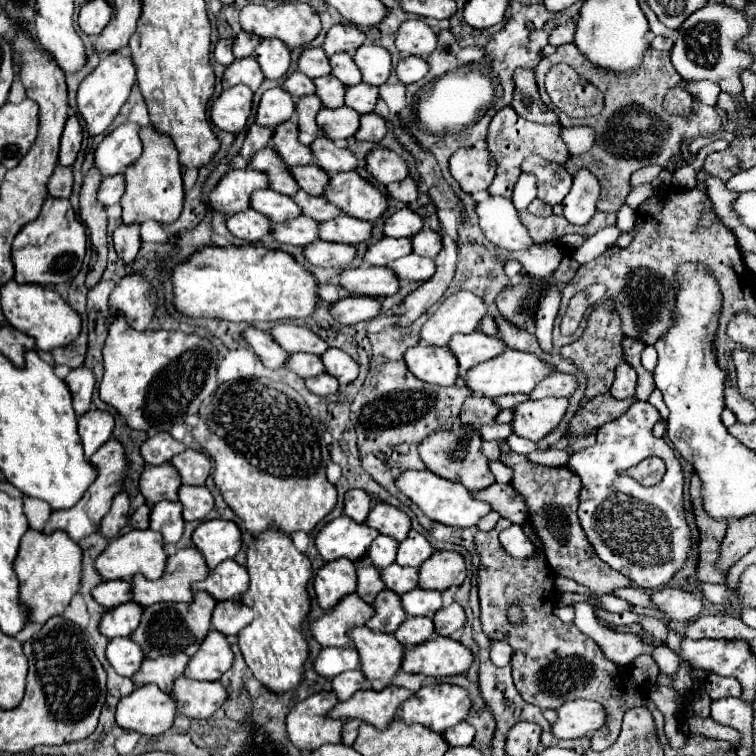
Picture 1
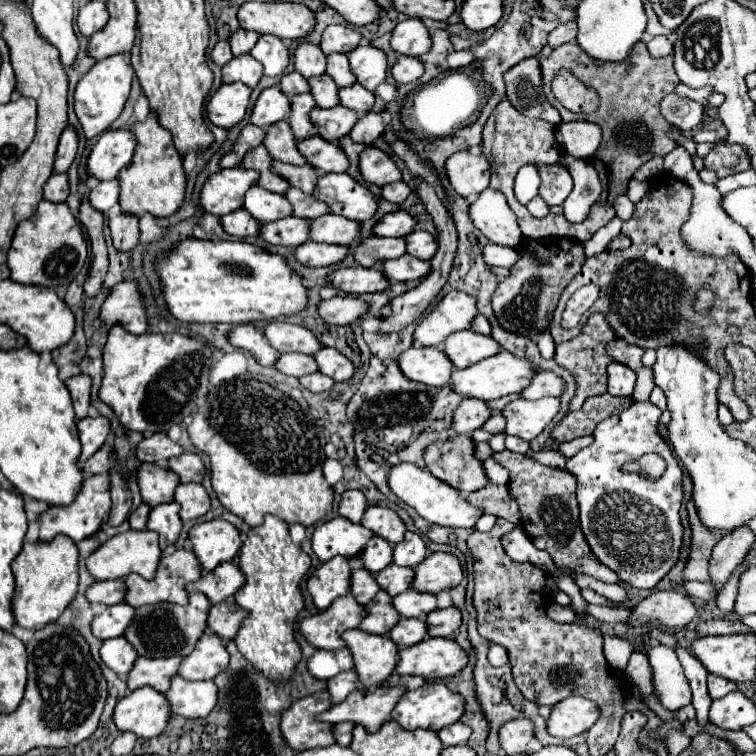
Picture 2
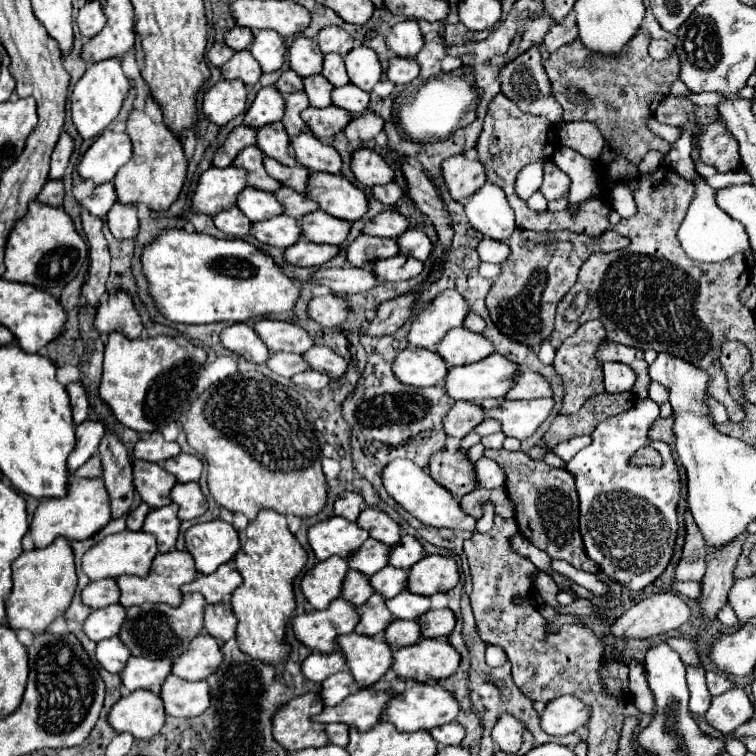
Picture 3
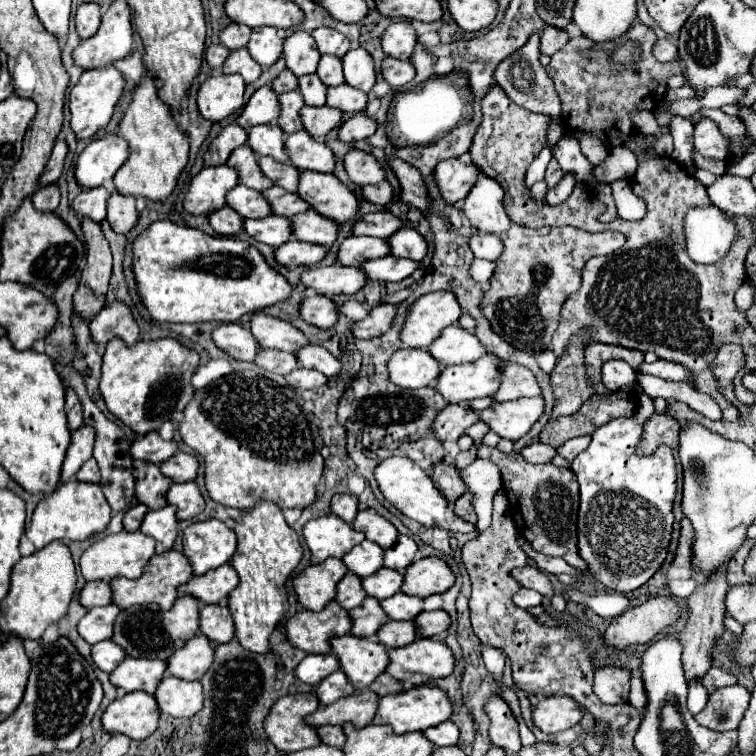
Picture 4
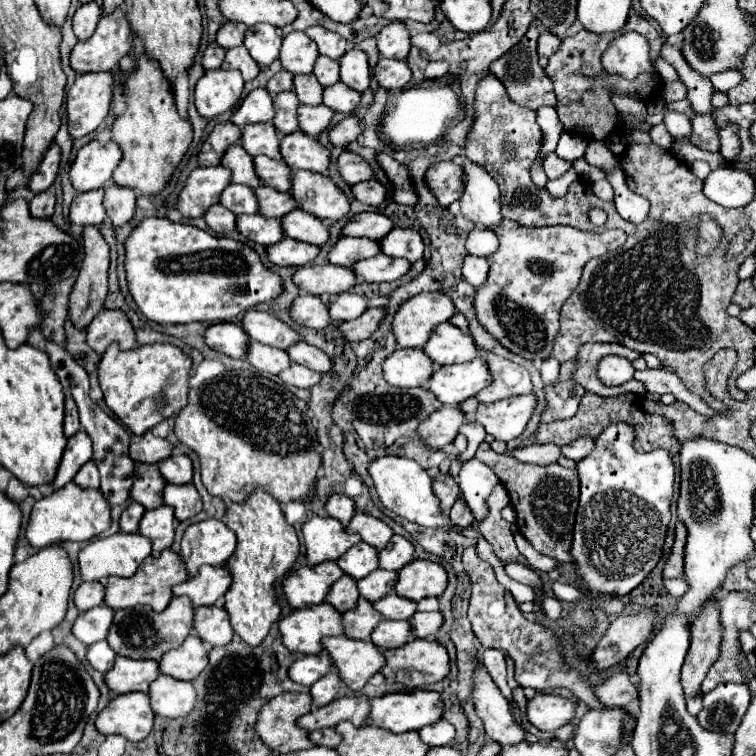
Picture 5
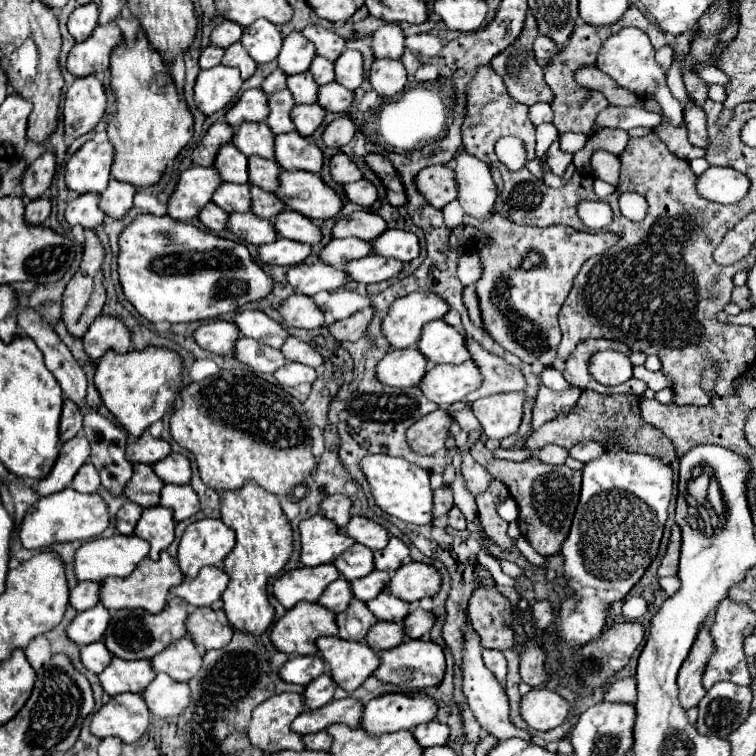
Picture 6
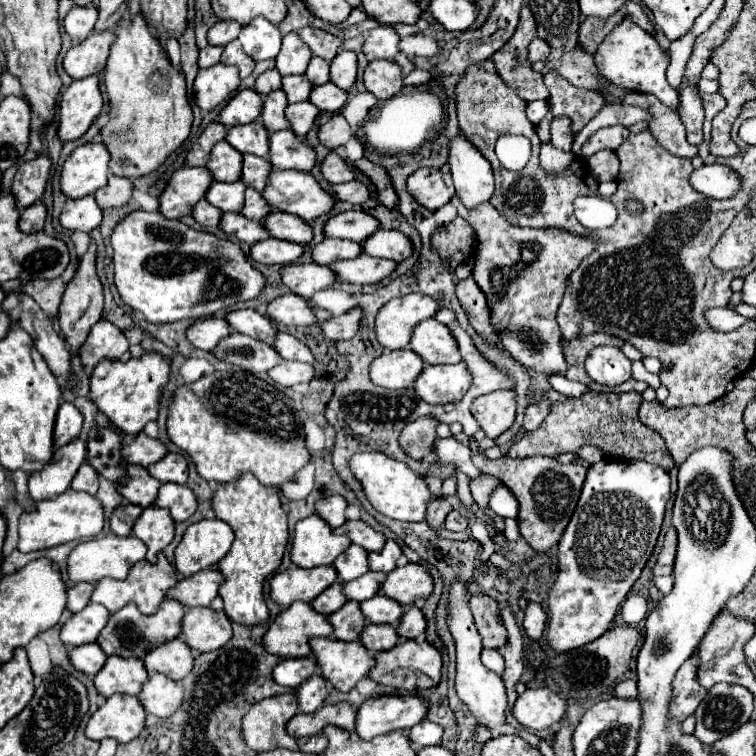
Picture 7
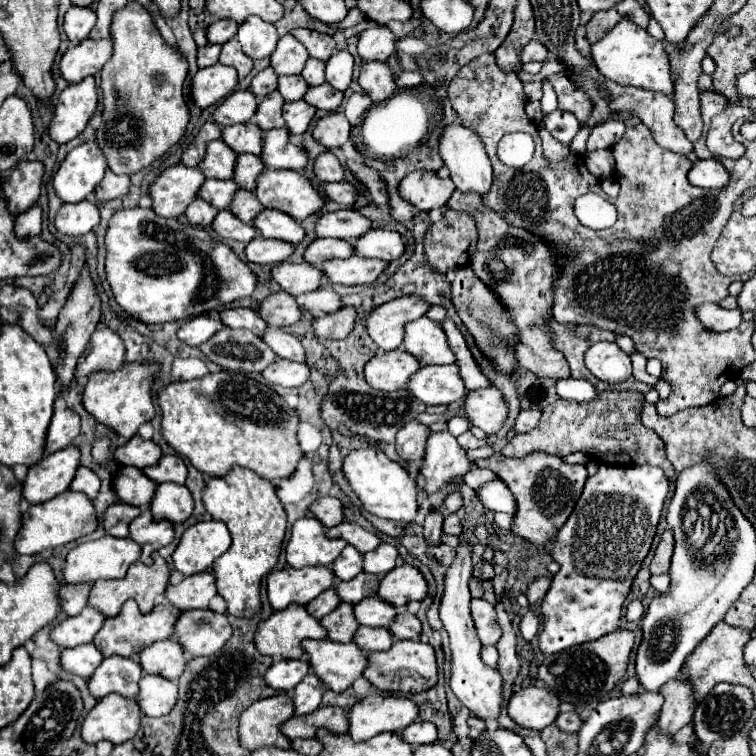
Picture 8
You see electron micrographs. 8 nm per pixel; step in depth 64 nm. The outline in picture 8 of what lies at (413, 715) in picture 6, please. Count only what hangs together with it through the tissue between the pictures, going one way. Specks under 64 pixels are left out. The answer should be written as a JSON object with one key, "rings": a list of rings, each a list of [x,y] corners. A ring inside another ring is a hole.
{"rings":[[[366,696],[348,708],[348,734],[366,742],[380,732],[400,732],[418,718],[418,706],[400,696]]]}

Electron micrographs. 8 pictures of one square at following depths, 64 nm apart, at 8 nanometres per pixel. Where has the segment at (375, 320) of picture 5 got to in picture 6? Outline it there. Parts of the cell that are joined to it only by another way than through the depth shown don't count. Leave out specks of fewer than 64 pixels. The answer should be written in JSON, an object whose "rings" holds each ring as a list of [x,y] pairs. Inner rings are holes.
{"rings":[[[362,308],[356,314],[352,314],[352,316],[344,318],[344,320],[338,320],[334,324],[328,324],[328,332],[338,342],[358,340],[366,332],[366,326],[368,326],[368,322],[370,322],[372,316],[374,316],[374,310],[372,308]]]}

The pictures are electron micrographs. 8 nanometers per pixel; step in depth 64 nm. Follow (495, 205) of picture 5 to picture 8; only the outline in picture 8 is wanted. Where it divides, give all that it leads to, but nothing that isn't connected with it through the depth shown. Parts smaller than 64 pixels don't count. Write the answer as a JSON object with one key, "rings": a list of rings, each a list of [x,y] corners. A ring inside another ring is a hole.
{"rings":[[[454,122],[454,124],[448,124],[448,126],[442,128],[438,144],[440,144],[438,146],[440,158],[444,160],[446,168],[450,170],[450,178],[452,178],[454,186],[460,192],[474,190],[478,194],[484,194],[484,192],[490,190],[490,184],[492,184],[492,164],[490,164],[490,158],[488,158],[488,154],[484,150],[484,144],[482,144],[480,136],[470,132],[470,128],[464,128],[462,124]]]}

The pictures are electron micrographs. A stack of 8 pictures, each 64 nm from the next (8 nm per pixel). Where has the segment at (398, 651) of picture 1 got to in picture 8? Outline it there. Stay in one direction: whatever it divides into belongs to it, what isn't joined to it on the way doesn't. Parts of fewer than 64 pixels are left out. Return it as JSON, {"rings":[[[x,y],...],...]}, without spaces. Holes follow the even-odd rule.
{"rings":[[[304,640],[304,652],[308,654],[310,668],[320,678],[320,682],[334,692],[344,692],[352,686],[356,678],[362,676],[368,666],[366,656],[354,642],[332,642],[324,640]]]}

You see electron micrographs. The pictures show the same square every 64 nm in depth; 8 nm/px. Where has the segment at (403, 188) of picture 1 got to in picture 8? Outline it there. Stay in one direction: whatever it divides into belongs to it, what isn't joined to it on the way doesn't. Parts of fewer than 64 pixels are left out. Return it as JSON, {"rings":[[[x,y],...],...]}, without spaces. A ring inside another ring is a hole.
{"rings":[[[322,182],[320,190],[324,192],[324,196],[328,200],[334,200],[334,202],[346,204],[346,206],[352,206],[358,196],[358,190],[348,182]]]}

